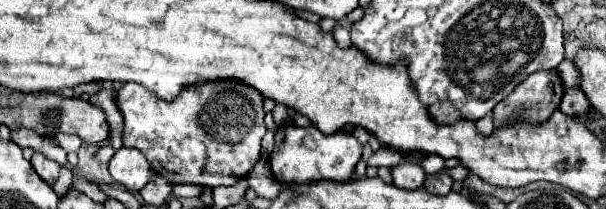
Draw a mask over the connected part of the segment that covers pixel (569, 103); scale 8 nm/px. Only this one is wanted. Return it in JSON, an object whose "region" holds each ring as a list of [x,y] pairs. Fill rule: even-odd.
{"region":[[[568,88],[564,92],[564,98],[562,98],[562,104],[560,104],[560,110],[566,114],[566,116],[580,116],[584,112],[588,112],[590,104],[586,100],[586,94],[582,94],[582,90],[578,88]]]}

